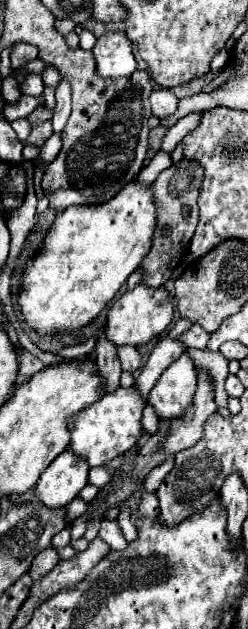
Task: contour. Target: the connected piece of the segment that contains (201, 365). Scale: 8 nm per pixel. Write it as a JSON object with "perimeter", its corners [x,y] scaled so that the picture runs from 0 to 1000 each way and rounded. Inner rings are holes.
{"perimeter":[[[750,555],[766,571],[782,574],[790,590],[831,590],[863,612],[863,638],[879,647],[919,647],[919,625],[903,618],[903,606],[919,599],[919,571],[887,558],[847,555]]]}

